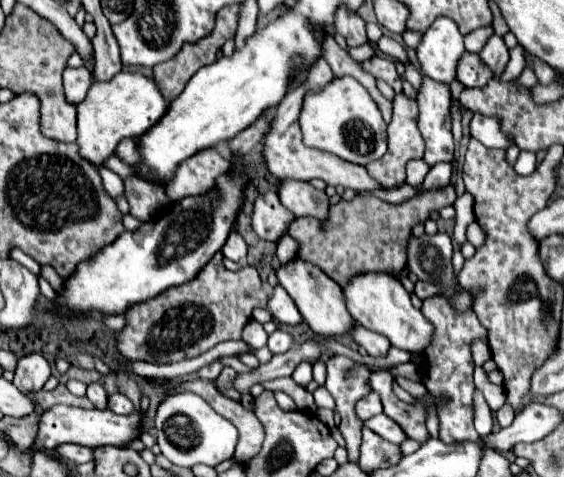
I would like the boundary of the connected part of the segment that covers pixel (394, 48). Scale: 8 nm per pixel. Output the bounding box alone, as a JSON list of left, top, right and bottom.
[376,38,410,66]

